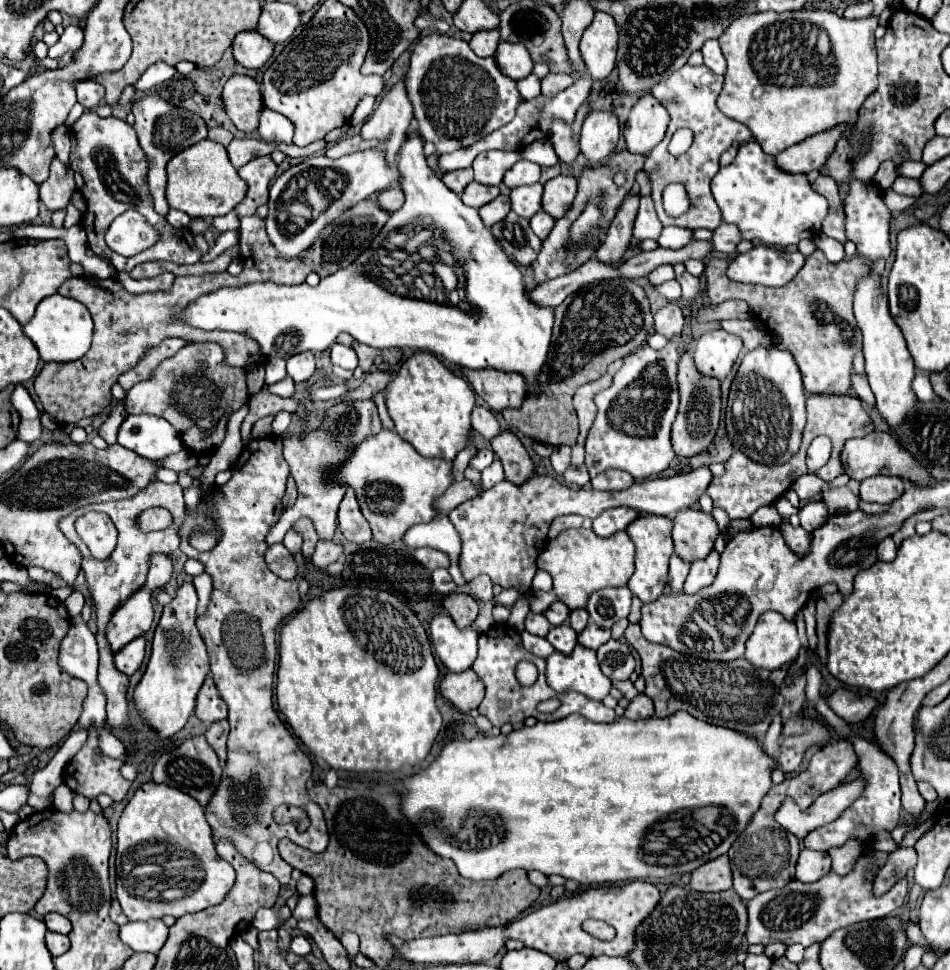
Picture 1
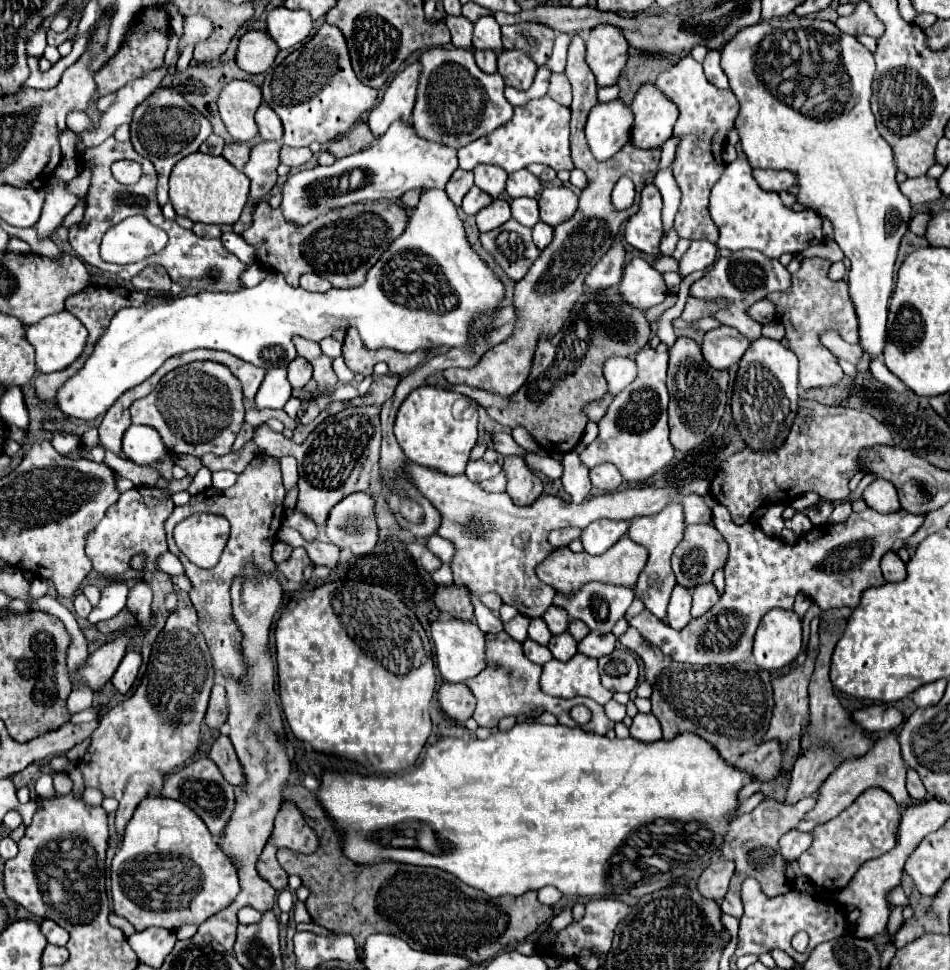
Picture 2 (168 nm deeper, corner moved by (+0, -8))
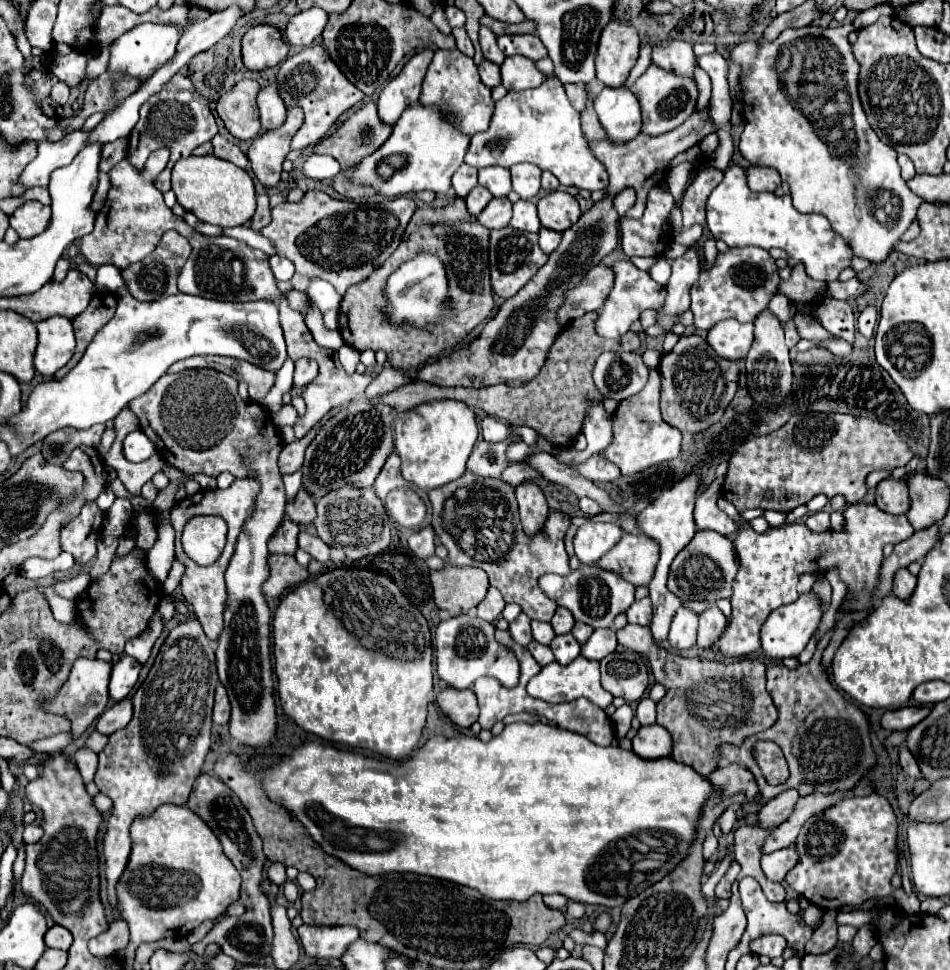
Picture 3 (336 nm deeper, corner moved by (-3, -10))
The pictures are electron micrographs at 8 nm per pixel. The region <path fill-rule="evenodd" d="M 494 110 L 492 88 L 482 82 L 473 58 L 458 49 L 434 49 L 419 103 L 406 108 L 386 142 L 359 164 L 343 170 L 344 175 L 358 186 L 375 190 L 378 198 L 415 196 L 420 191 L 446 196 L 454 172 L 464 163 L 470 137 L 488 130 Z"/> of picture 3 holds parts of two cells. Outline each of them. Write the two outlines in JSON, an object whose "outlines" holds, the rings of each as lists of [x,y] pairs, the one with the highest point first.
{"outlines":[[[[434,49],[422,84],[419,104],[437,108],[445,120],[468,137],[488,130],[495,110],[492,88],[482,82],[479,65],[471,56],[465,56],[458,49]]],[[[416,103],[404,110],[382,146],[343,172],[350,182],[375,190],[378,198],[415,196],[420,191],[446,196],[454,172],[464,163],[469,142],[470,137],[445,120],[437,108]]]]}

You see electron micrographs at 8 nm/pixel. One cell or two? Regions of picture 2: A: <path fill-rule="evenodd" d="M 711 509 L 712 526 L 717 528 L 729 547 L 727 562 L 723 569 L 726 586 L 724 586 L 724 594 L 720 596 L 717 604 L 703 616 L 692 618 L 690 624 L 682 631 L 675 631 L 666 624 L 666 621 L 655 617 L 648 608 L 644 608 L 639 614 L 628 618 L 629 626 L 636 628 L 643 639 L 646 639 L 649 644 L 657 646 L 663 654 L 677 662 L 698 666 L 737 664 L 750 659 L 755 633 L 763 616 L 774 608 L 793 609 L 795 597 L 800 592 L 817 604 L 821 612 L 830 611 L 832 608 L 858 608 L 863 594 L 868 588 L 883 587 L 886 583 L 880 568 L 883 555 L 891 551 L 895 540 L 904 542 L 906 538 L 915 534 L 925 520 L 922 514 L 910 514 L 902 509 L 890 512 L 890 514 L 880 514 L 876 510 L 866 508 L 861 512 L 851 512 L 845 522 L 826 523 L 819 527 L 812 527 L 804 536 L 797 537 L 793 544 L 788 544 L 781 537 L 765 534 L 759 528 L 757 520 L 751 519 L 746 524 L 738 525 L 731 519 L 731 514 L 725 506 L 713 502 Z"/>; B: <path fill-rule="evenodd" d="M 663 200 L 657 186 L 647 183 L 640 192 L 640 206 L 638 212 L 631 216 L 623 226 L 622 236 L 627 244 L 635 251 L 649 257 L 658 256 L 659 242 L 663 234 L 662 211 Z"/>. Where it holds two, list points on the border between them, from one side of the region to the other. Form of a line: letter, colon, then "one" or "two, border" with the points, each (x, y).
A: one
B: one

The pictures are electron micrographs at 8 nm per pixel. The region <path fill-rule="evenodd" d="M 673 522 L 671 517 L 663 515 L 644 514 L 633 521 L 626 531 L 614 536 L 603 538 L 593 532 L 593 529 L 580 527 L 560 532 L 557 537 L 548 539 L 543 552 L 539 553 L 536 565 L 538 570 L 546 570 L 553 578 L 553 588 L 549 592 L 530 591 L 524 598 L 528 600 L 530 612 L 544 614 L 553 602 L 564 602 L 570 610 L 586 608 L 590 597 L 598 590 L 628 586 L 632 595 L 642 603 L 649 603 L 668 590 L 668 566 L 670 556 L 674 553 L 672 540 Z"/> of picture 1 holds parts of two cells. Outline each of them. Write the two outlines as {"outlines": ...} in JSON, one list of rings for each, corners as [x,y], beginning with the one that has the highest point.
{"outlines":[[[[644,513],[626,529],[626,534],[635,545],[634,572],[627,586],[632,595],[637,597],[642,603],[652,602],[661,593],[668,590],[668,566],[670,556],[674,553],[672,529],[673,522],[671,517]]],[[[584,527],[563,530],[557,537],[548,539],[543,552],[539,553],[536,561],[537,569],[546,570],[550,574],[551,578],[553,578],[553,588],[549,592],[530,591],[525,594],[524,598],[528,600],[530,612],[544,614],[553,602],[558,601],[564,602],[570,610],[586,608],[591,595],[598,592],[598,590],[627,586],[634,572],[634,554],[635,545],[633,545],[626,531],[603,538],[595,534],[593,529],[585,529]]]]}

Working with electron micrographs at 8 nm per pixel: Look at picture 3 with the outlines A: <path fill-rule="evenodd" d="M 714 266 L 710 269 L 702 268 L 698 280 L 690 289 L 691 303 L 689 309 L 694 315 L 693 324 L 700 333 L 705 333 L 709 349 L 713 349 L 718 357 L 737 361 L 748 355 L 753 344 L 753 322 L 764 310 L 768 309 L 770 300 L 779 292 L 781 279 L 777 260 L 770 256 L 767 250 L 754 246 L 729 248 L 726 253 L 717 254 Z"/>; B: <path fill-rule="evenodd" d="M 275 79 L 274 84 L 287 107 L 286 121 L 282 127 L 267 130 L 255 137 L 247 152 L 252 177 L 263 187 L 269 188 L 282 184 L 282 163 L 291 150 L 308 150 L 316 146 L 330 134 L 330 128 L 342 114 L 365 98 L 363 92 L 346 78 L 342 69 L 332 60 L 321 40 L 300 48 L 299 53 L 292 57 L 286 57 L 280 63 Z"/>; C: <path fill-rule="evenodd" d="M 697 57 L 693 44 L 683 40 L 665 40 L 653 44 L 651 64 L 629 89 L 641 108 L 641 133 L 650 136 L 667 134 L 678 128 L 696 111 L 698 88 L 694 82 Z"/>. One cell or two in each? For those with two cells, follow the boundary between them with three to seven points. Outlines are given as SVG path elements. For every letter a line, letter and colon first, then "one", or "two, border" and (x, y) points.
A: two, border (752, 324), (729, 318), (718, 321), (704, 332)
B: two, border (287, 109), (296, 106), (301, 110), (303, 117), (290, 140), (291, 149)
C: two, border (651, 63), (655, 63), (659, 67), (672, 71), (677, 75), (688, 77), (693, 81)

